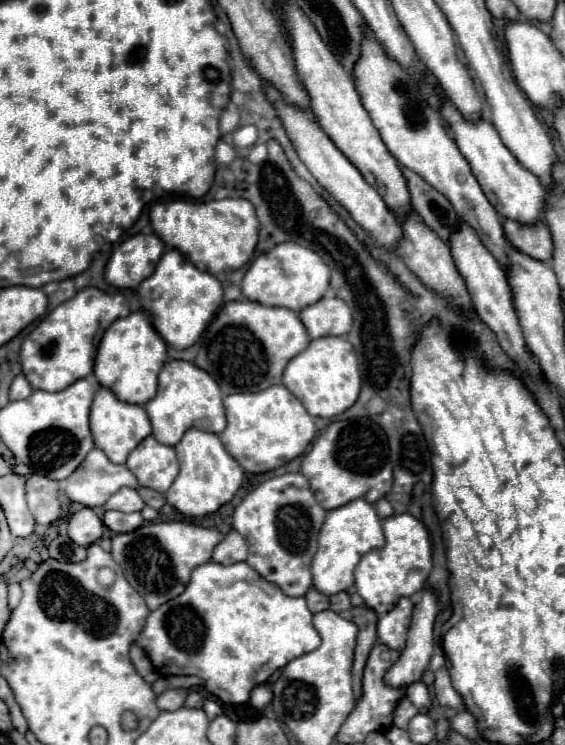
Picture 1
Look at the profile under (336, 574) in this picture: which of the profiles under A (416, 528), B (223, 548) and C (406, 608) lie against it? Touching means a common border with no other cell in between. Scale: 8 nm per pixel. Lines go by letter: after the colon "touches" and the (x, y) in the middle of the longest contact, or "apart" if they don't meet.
A: touches (376, 548)
B: apart
C: apart

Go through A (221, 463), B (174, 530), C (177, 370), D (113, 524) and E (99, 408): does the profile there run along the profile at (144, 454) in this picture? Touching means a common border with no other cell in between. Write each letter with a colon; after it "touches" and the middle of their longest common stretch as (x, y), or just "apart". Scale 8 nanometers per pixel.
A: touches (176, 472)
B: apart
C: touches (161, 442)
D: apart
E: touches (135, 448)

